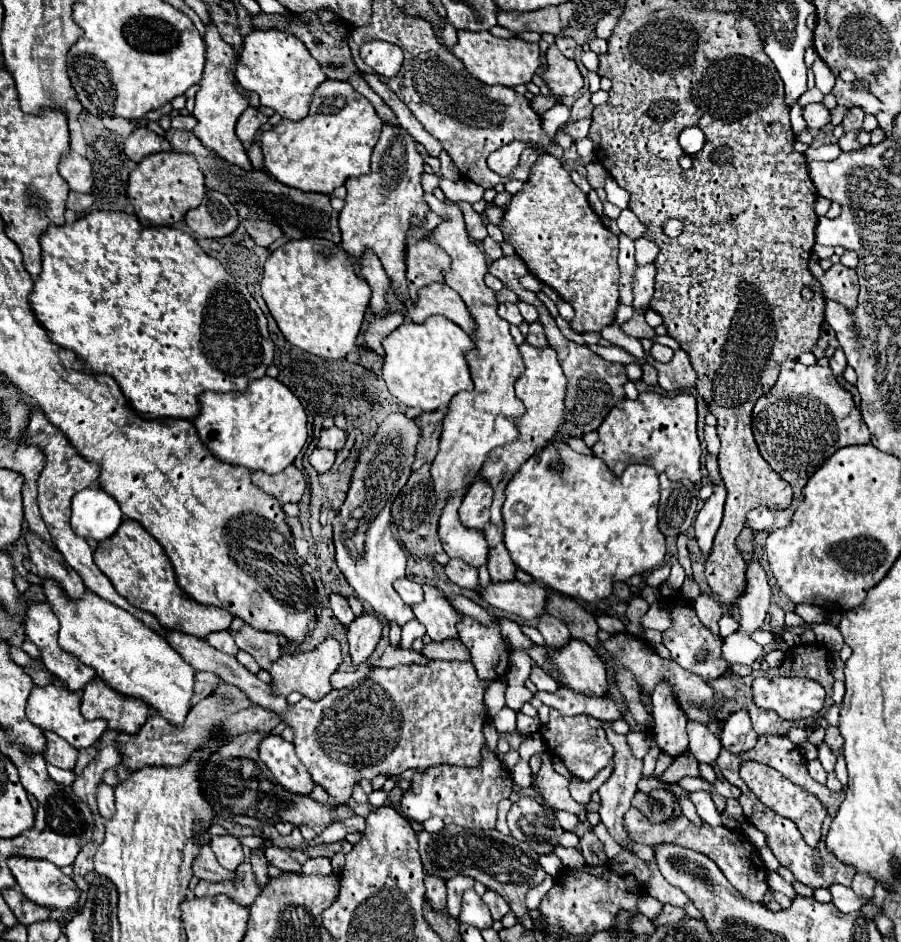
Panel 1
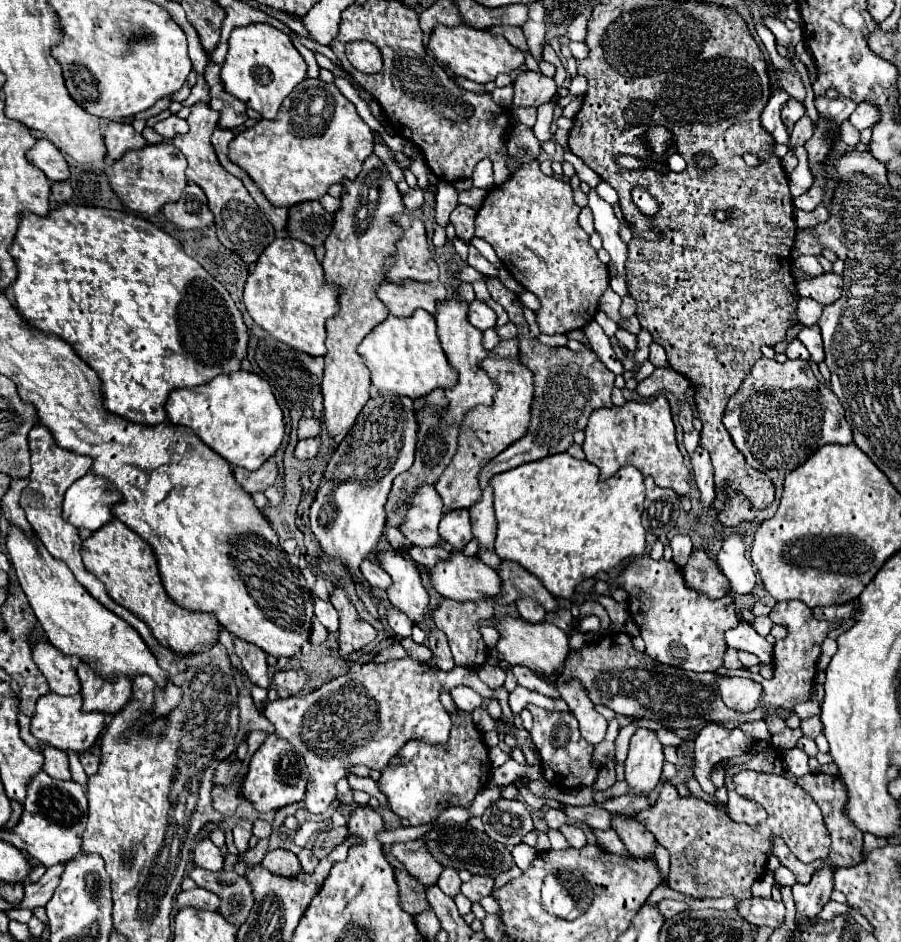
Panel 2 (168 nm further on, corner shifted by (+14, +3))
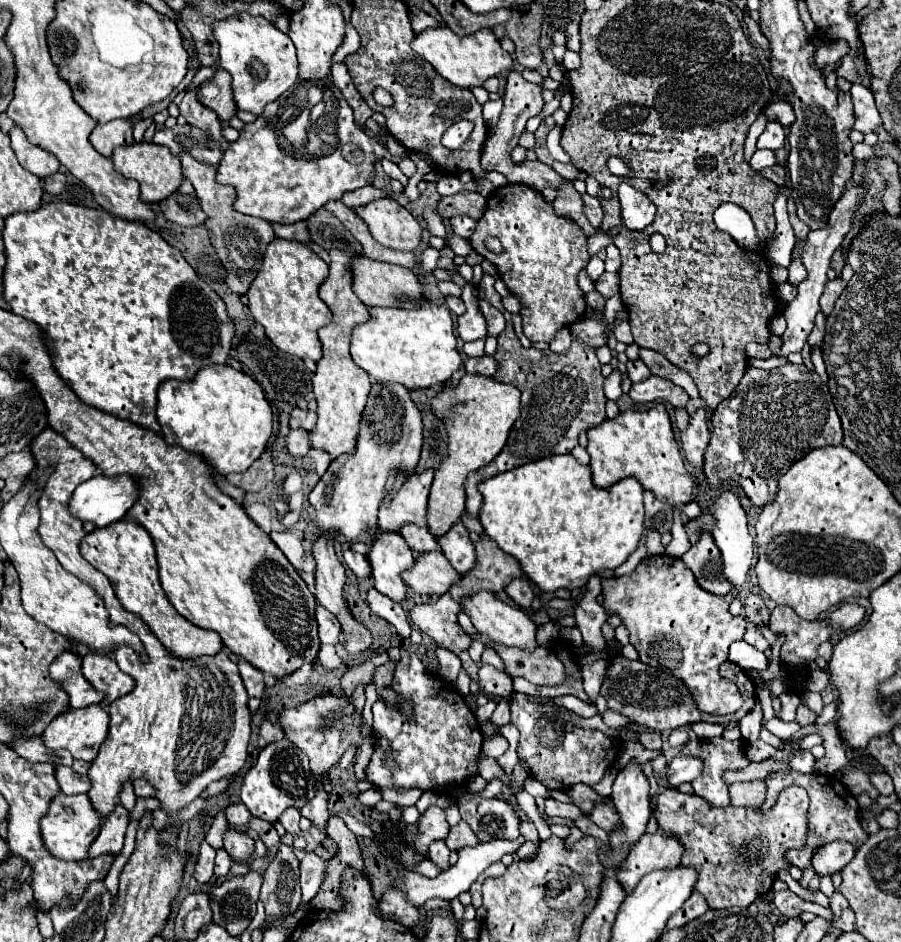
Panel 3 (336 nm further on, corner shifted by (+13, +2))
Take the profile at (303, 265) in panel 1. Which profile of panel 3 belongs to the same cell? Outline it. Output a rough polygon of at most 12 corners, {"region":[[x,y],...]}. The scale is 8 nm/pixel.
{"region":[[275,239],[249,311],[285,353],[321,359],[329,265]]}

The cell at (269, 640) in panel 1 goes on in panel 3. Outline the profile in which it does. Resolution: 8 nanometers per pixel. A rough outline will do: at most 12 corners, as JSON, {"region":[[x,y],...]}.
{"region":[[239,657],[239,673],[249,697],[265,691],[263,673]]}

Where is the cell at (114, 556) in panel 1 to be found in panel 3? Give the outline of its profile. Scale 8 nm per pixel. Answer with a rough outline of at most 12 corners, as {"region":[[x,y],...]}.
{"region":[[121,519],[81,555],[121,605],[179,659],[215,655],[219,633],[189,623],[161,589],[153,539]]}

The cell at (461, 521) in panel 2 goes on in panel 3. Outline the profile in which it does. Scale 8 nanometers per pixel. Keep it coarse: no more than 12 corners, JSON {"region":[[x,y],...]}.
{"region":[[457,521],[439,545],[449,563],[467,573],[475,563],[469,529]]}

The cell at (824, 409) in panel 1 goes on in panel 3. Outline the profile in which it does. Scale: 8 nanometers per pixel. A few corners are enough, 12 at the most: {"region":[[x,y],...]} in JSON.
{"region":[[805,365],[747,369],[711,415],[705,477],[757,507],[809,451],[841,445]]}

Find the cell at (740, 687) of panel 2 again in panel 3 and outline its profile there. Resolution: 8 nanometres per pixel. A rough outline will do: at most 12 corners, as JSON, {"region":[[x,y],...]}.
{"region":[[681,559],[605,579],[639,661],[681,677],[705,713],[741,709],[719,675],[743,639],[731,593]]}

